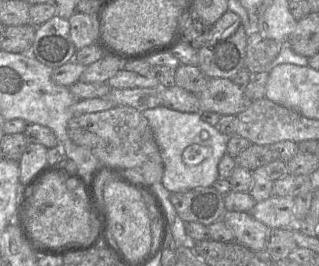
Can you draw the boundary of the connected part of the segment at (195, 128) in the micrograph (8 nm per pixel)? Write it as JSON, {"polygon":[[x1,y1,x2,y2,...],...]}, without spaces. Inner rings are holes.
{"polygon":[[158,106,142,111,153,130,164,164,161,184,170,192,212,187,219,178,218,164,226,155,227,138,204,122,200,113,185,113]]}

